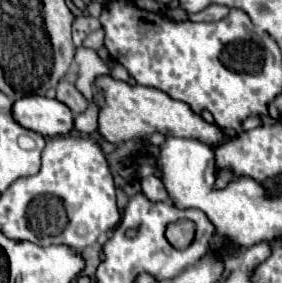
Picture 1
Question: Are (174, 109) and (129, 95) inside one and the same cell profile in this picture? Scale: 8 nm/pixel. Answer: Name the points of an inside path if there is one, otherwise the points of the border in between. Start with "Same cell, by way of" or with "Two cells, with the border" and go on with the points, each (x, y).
Same cell, by way of (143, 102), (131, 95)

